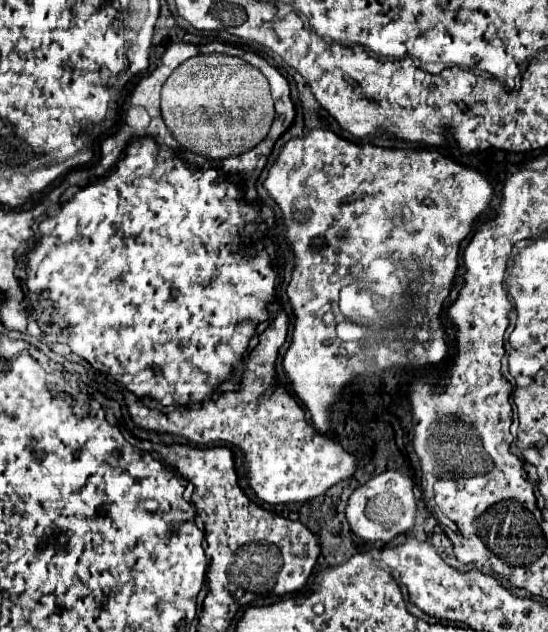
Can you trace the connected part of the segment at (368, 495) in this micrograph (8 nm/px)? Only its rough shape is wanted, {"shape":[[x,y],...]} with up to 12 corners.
{"shape":[[388,470],[356,488],[346,506],[352,532],[390,542],[410,532],[411,478]]}

